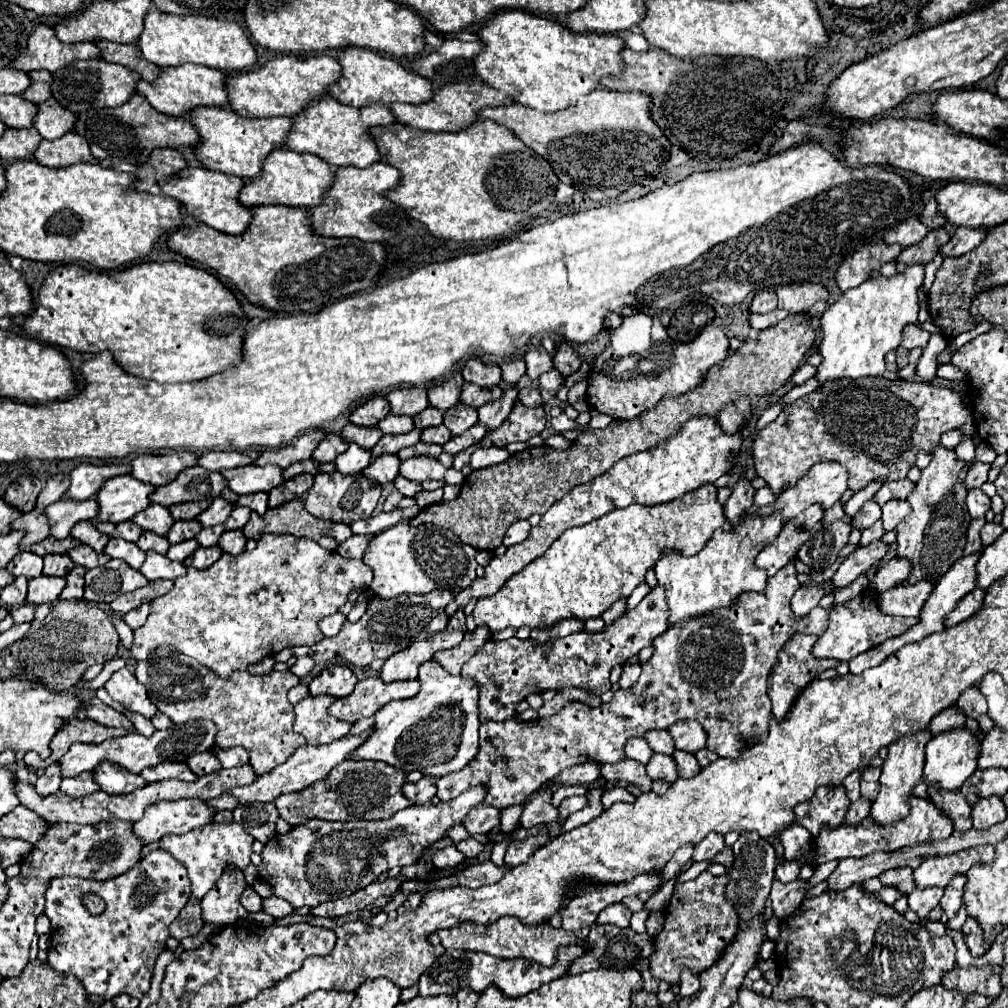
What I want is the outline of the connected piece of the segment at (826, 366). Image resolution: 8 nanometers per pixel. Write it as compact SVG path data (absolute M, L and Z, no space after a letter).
M907 266L903 274L893 278L869 278L857 288L847 290L835 304L831 304L819 318L819 354L823 362L817 366L815 380L819 384L841 378L865 378L883 376L885 354L901 344L901 332L905 324L917 322L917 288L923 282L923 266Z

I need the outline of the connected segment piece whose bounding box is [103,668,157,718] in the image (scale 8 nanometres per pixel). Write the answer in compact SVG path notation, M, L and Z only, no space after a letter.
M127 668L113 672L113 676L107 680L103 688L109 692L113 700L121 702L127 710L139 712L145 718L153 718L157 714L157 706L149 700L145 686L139 684Z

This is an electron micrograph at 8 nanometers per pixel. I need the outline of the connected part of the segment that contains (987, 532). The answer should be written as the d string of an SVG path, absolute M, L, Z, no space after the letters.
M987 522L987 524L983 526L983 530L981 530L981 540L983 540L985 546L989 546L989 544L993 544L1001 534L1003 534L1003 526L1001 526L1001 524Z

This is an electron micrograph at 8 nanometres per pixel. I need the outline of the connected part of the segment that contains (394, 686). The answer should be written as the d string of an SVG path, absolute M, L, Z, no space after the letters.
M367 678L367 680L357 682L355 690L347 698L335 700L329 708L329 714L335 716L337 720L353 724L361 718L373 716L387 702L397 700L397 698L411 698L417 692L419 692L417 680L385 684L379 678Z

